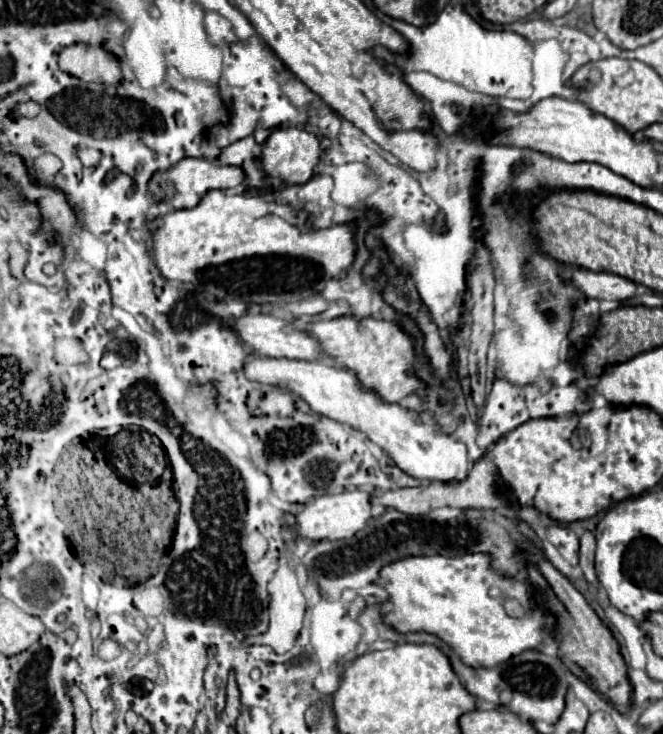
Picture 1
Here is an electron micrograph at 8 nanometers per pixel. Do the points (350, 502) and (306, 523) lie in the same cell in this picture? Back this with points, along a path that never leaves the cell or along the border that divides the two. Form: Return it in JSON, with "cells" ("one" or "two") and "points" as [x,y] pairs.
{"cells":"one","points":[[335,512]]}

